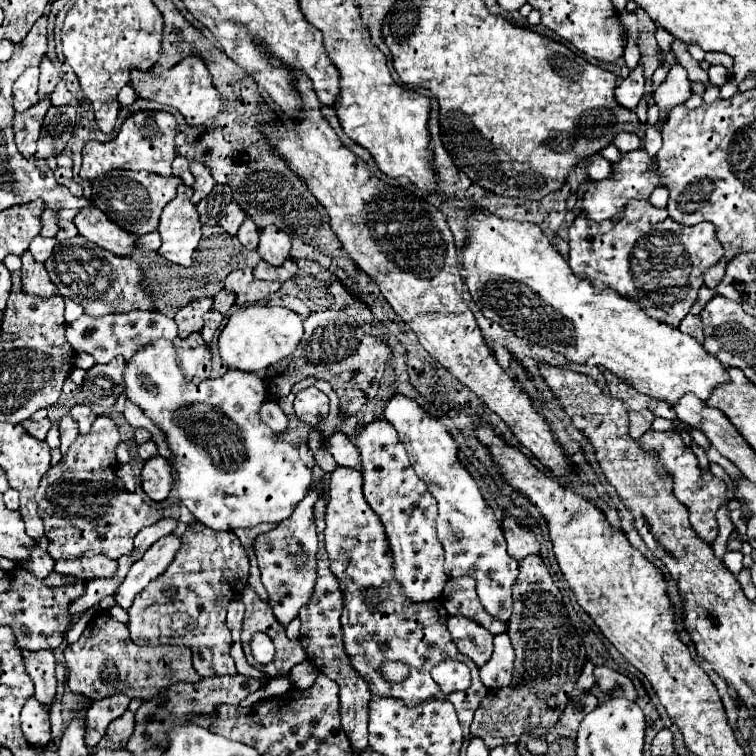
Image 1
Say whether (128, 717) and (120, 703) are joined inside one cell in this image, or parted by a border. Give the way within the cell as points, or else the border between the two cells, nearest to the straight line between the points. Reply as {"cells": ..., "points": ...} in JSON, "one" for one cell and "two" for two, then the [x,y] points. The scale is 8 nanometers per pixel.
{"cells":"two","points":[[97,747],[100,739],[106,734],[108,725],[114,719],[123,715],[124,711],[128,709]]}

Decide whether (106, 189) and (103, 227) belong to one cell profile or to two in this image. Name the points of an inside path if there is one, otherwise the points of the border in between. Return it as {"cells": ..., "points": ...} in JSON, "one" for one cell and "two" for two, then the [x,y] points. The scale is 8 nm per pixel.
{"cells":"two","points":[[91,204],[93,206],[99,207],[114,223],[116,223],[117,226],[120,226],[122,229],[125,229],[130,233],[136,234],[138,237]]}

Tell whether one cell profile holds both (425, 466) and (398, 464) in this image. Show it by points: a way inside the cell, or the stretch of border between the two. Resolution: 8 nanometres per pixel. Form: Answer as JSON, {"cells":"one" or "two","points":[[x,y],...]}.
{"cells":"two","points":[[393,425],[400,441],[404,444],[416,475],[426,483],[428,491],[434,496],[437,504]]}

